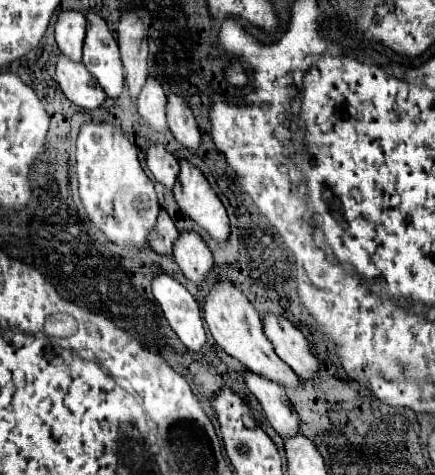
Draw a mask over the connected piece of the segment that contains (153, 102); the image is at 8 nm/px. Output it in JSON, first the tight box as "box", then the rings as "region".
{"box":[137,75,167,131],"region":[[[149,75],[147,85],[143,85],[139,97],[137,97],[137,109],[139,115],[157,131],[165,131],[167,129],[167,121],[165,121],[165,91],[159,85],[159,81],[155,81],[155,77]]]}

